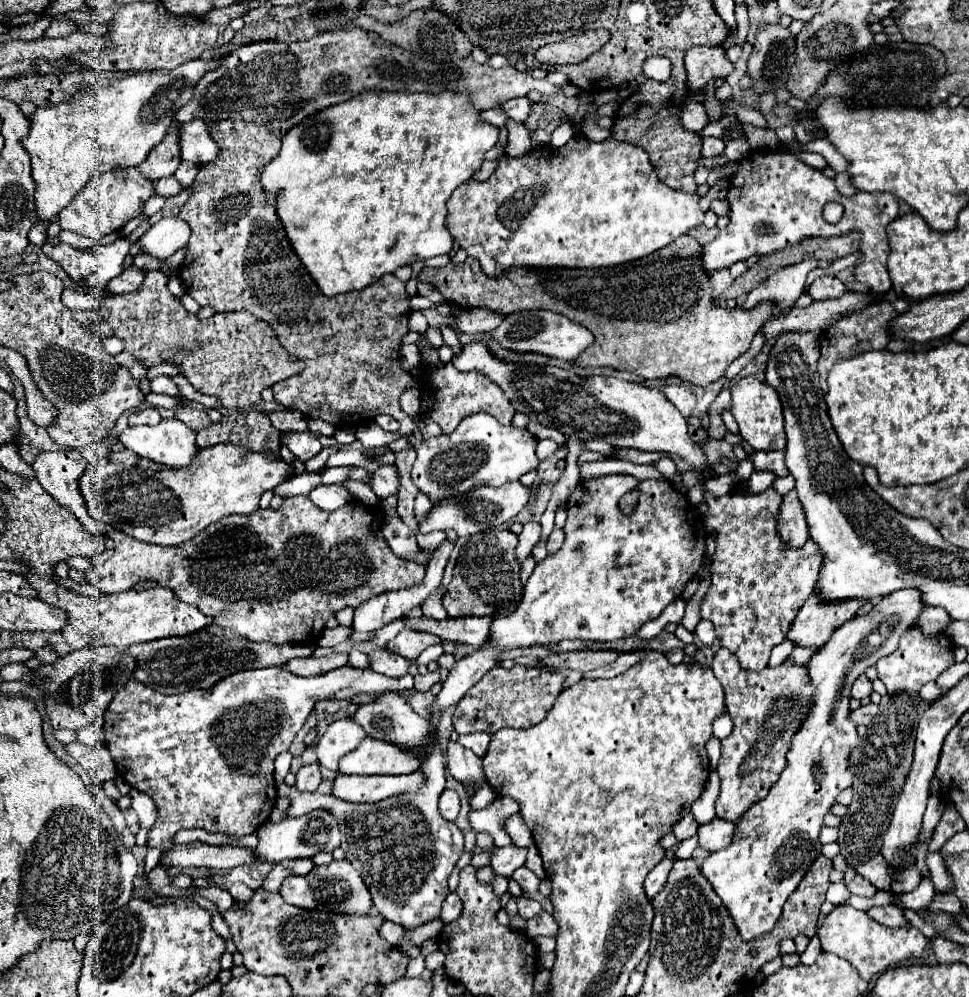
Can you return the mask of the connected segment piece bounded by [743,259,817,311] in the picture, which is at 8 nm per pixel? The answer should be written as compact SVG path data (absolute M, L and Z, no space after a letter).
M807 259L797 265L779 269L775 277L769 277L765 283L761 283L747 295L743 309L751 309L763 301L773 301L779 307L779 311L787 311L787 307L793 307L797 297L803 293L807 273L815 267L817 259Z

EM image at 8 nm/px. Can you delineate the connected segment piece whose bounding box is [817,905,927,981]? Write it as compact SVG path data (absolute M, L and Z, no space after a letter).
M851 905L835 907L823 919L823 923L817 931L817 937L821 939L823 951L849 961L865 981L871 981L879 971L885 971L903 959L919 957L923 953L923 949L927 947L927 937L923 937L923 933L917 927L889 929L889 927L877 923L873 917L869 917L869 913L857 911Z

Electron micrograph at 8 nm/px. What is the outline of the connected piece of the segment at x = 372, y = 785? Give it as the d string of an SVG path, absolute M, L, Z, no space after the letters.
M421 771L409 775L337 775L333 795L349 803L379 803L389 797L419 793L423 785Z

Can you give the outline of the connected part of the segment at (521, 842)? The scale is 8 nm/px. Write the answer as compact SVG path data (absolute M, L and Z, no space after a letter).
M511 815L505 823L505 829L509 833L509 837L513 839L513 845L517 847L531 847L533 845L533 837L531 831L527 829L527 825L523 823L521 815Z

